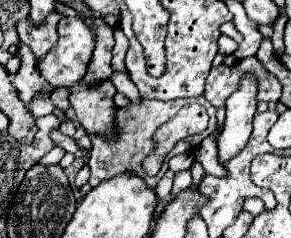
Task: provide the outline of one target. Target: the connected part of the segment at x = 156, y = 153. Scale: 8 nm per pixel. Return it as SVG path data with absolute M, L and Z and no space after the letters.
M198 103L186 105L182 107L174 119L170 119L168 123L164 123L154 139L158 141L158 147L148 155L148 159L144 161L144 169L148 175L156 175L160 169L160 163L164 159L164 155L172 149L172 145L184 137L196 135L200 131L204 131L208 127L208 115L206 109Z

